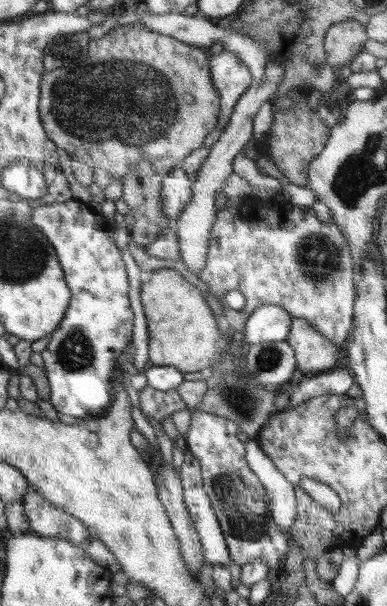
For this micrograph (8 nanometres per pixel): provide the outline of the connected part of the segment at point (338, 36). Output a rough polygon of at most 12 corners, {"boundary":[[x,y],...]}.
{"boundary":[[353,18],[332,25],[323,46],[337,69],[366,49],[366,26]]}

